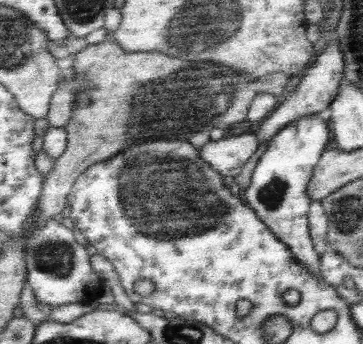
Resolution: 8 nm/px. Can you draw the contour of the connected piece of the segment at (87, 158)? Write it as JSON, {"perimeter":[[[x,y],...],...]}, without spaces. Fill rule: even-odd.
{"perimeter":[[[107,39],[98,44],[89,44],[75,54],[71,68],[74,75],[82,73],[89,87],[77,97],[77,107],[72,109],[71,119],[63,127],[67,132],[67,149],[59,156],[46,174],[36,217],[32,228],[40,228],[48,219],[56,219],[68,203],[68,195],[75,181],[94,163],[109,160],[119,151],[131,145],[131,135],[135,141],[153,139],[189,139],[199,131],[210,131],[213,127],[227,129],[247,118],[253,101],[263,94],[281,96],[287,85],[286,73],[270,73],[263,77],[250,77],[242,71],[231,71],[232,67],[216,63],[191,63],[181,61],[161,51],[127,52],[115,40]]]}

